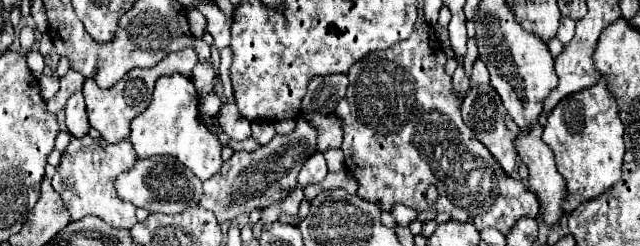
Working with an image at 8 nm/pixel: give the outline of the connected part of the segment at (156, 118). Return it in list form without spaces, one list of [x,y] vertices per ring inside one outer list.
[[[183,74],[159,76],[155,82],[155,92],[149,108],[141,112],[131,122],[133,148],[139,158],[149,158],[155,154],[169,154],[181,160],[199,180],[207,180],[221,168],[221,142],[207,130],[205,122],[199,118],[199,96],[193,82]]]

